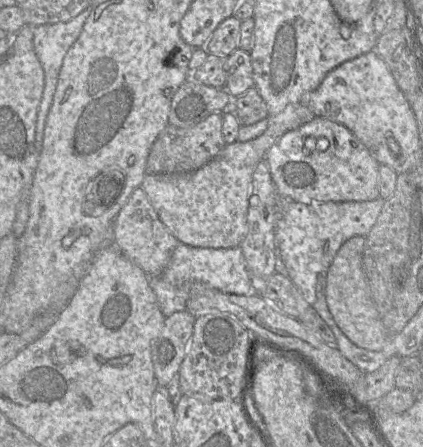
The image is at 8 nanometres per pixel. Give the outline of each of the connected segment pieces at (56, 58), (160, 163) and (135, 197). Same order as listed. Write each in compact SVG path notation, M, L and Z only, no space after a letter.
M88 7L79 15L77 15L76 17L67 22L58 22L55 24L42 24L33 27L33 46L35 53L42 64L45 79L44 90L38 109L38 116L35 129L35 139L38 143L38 150L40 151L43 143L45 122L47 119L49 109L53 102L53 97L56 91L59 73L63 64L64 57L67 54L68 50L71 48L71 46L76 42L76 40L80 36L83 26L86 20L88 19L90 13L91 7Z
M214 112L194 126L167 125L153 143L146 162L146 174L177 174L195 171L214 159L225 147L223 114Z
M136 188L116 216L113 225L113 243L129 260L139 266L149 277L160 277L172 253L180 243L163 224L151 205L145 191Z

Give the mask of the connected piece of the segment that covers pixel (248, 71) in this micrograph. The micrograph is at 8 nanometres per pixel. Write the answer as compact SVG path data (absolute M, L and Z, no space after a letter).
M242 49L234 50L226 60L226 91L233 99L243 95L254 85L250 53Z

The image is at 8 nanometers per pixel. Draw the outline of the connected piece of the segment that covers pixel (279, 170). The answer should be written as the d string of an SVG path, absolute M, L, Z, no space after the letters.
M315 117L297 129L287 131L268 150L265 160L276 189L284 199L312 203L371 201L380 197L380 164L347 127L325 117Z

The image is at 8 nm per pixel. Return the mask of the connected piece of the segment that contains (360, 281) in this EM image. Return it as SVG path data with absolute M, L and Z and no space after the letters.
M355 236L340 247L328 270L326 300L335 322L351 342L366 350L381 351L390 341L391 334L380 319L364 271L362 258L365 243L365 236Z

